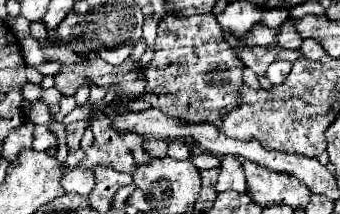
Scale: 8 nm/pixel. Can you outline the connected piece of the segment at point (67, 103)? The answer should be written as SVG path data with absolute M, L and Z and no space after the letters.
M63 96L60 101L60 110L55 114L54 120L57 122L62 122L66 114L72 111L77 106L77 102L74 96Z

